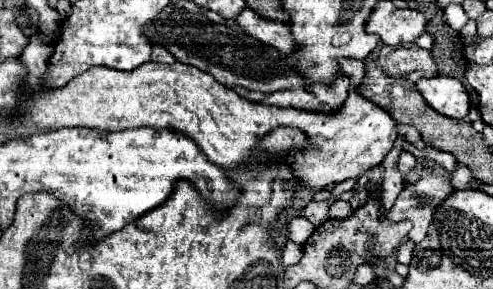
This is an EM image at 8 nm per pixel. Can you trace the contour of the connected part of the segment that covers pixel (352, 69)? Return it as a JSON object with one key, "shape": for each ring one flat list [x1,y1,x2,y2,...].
{"shape":[[343,58,341,60,341,70,345,76,351,78,353,86,359,86,365,78,365,64,361,60,355,60,355,58]]}

